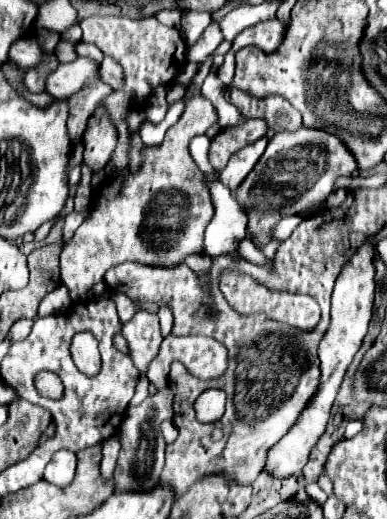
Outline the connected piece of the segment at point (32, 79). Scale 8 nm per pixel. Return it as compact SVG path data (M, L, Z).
M49 51L47 55L49 55L49 57L45 57L43 63L39 63L37 67L33 67L31 71L25 73L25 85L27 85L27 89L29 89L31 93L41 93L41 91L45 91L47 75L49 75L51 71L55 71L55 67L59 65L59 61L57 61L57 57L55 57L53 51Z

